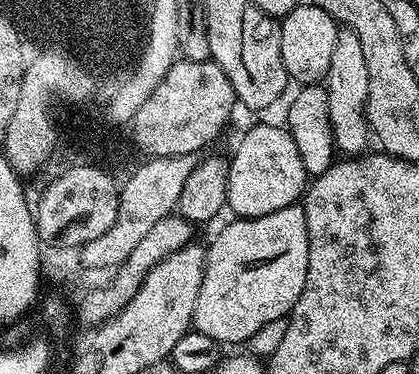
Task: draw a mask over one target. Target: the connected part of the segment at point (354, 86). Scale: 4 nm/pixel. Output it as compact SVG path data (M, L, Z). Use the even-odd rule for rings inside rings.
M350 33L337 34L330 56L330 69L326 69L322 86L330 101L332 141L336 144L337 152L344 157L360 157L369 150L370 132L368 119L364 116L364 106L368 103L366 84L366 61L362 58L362 45L358 37Z

